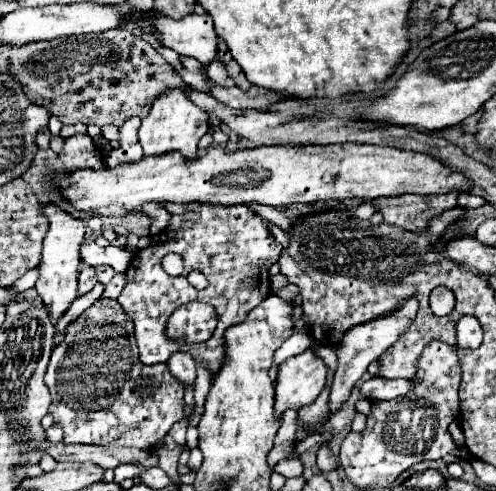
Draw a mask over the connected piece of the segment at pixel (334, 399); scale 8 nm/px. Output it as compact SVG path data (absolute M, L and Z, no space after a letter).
M405 298L403 302L399 302L399 310L395 310L395 314L385 314L383 318L373 318L371 322L353 326L351 330L347 330L347 334L343 334L343 342L339 342L339 346L333 346L333 350L339 358L339 368L335 372L335 380L333 380L331 396L329 396L331 412L337 412L343 406L343 402L349 398L357 380L367 372L367 366L371 362L379 360L381 354L387 352L387 348L399 340L399 334L403 334L403 330L407 330L407 326L411 326L411 320L415 320L417 308L419 308L417 298Z

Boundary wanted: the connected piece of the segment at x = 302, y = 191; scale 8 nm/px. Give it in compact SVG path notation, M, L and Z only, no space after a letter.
M331 144L331 146L261 146L261 148L239 148L227 152L221 148L209 148L201 158L187 162L181 154L163 154L163 156L143 156L139 164L125 164L117 170L75 170L57 180L63 196L75 204L79 210L97 212L103 216L125 216L129 212L139 212L145 202L203 202L203 204L269 204L269 206L287 206L287 204L313 204L325 200L347 200L347 198L379 198L379 196L399 196L399 194L445 194L449 190L465 192L469 180L443 166L437 158L427 154L407 152L389 146L371 146L371 144Z

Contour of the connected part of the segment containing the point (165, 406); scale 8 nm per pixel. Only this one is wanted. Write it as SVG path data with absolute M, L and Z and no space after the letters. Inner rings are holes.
M99 304L95 306L89 306L75 322L71 322L67 326L67 332L65 332L65 340L53 348L53 354L51 354L51 362L47 366L47 374L45 374L45 384L51 392L51 406L49 406L49 412L53 414L55 422L61 424L63 432L65 432L65 442L67 444L99 444L99 446L117 446L117 448L123 448L123 446L137 446L141 450L153 450L159 440L163 440L169 432L169 428L183 420L183 384L171 376L171 372L167 370L165 364L155 364L155 366L147 366L147 364L139 364L139 352L137 352L137 344L135 344L135 336L133 334L123 334L123 332L99 332L99 326L97 326L97 338L95 338L95 324L99 324L101 320L97 320L97 314L99 314ZM79 342L85 344L87 350L79 352Z

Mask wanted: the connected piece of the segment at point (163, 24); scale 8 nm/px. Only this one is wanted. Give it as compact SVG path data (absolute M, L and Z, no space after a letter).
M189 14L181 20L159 16L155 28L161 32L161 44L181 56L193 56L201 64L217 58L217 34L209 14Z

